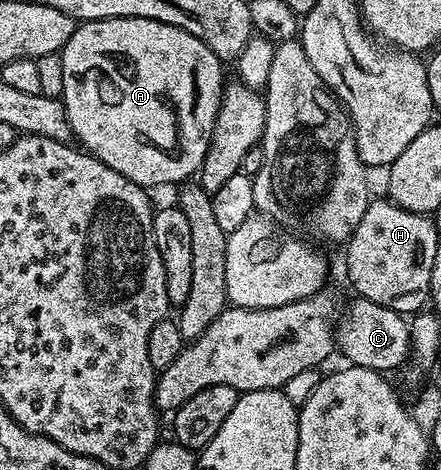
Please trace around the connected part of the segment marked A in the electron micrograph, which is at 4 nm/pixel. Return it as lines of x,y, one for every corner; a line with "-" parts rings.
115,17
105,21
85,21
77,24
74,35
70,35
70,39
64,44
58,56
62,63
62,91
64,92
62,100
68,116
68,125
72,129
75,140
77,142
80,140
79,144
87,152
102,163
106,163
106,167
118,171
118,175
130,179
141,187
176,184
179,186
199,174
202,163
206,159
206,151
210,147
210,139
214,131
213,121
218,119
220,100
226,84
225,66
215,57
214,51
206,49
201,41
196,41
194,35
181,33
178,27
170,27
170,23
158,23
154,19

